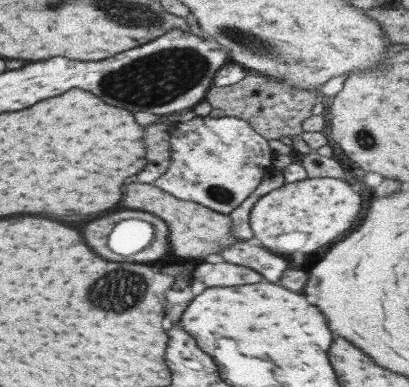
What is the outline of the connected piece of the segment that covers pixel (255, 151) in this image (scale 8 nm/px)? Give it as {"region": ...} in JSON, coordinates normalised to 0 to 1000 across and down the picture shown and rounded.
{"region":[[[555,295],[535,305],[474,300],[460,313],[418,323],[413,349],[416,413],[406,447],[391,452],[377,478],[430,514],[482,525],[535,553],[560,553],[582,535],[626,488],[650,447],[670,442],[663,421],[672,395],[653,372],[653,359],[631,349],[589,302]]]}

